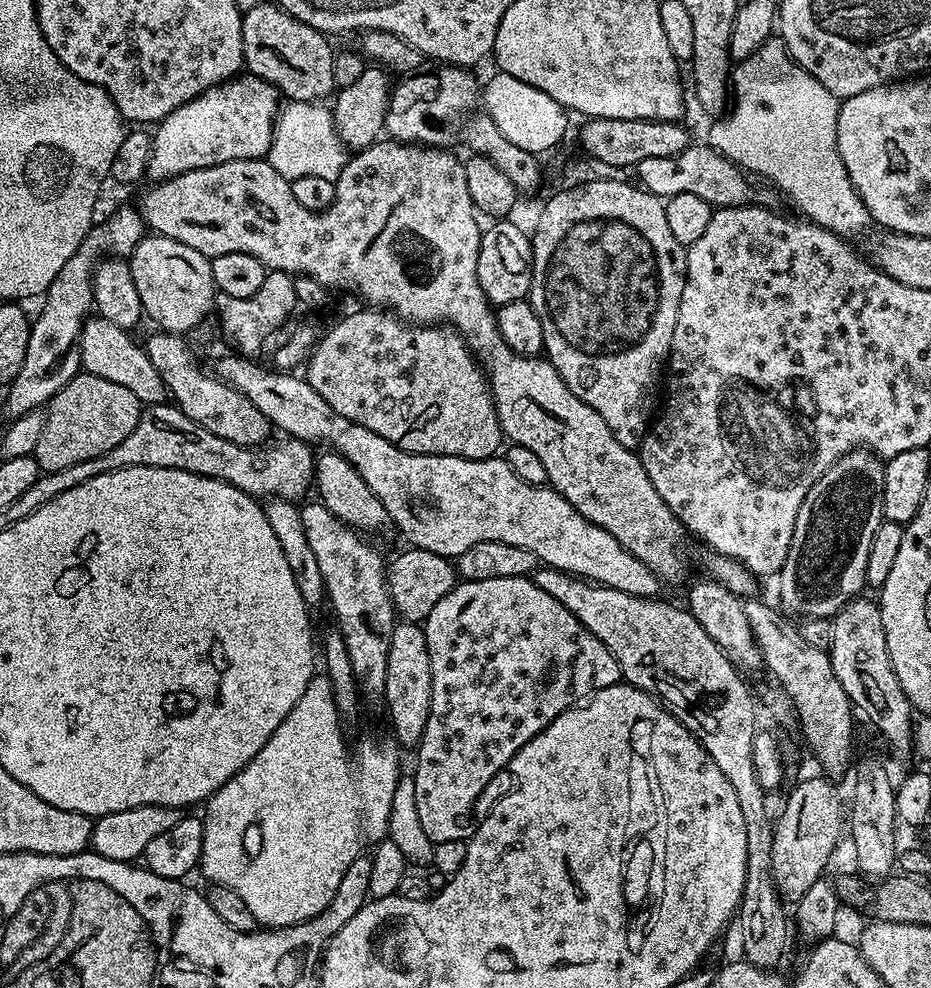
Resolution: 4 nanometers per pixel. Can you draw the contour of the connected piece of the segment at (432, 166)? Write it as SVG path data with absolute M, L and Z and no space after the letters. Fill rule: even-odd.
M381 138L375 144L371 144L369 148L359 149L349 159L348 165L344 167L342 174L334 182L336 186L334 200L322 212L306 210L306 206L302 206L302 202L298 202L298 198L294 198L291 183L274 168L267 158L222 162L218 166L190 170L172 176L168 180L153 183L148 186L152 188L145 190L144 197L141 198L140 204L138 203L138 211L143 216L145 225L155 235L174 238L178 242L182 242L182 246L190 246L190 250L198 250L198 254L203 256L211 258L239 252L250 254L250 258L258 258L258 262L262 262L265 269L273 272L286 272L293 278L309 276L322 282L329 290L341 288L344 292L353 292L354 295L361 296L368 303L365 305L375 306L380 310L387 310L392 304L406 304L406 310L410 312L410 310L414 310L412 304L416 304L416 316L411 323L421 326L448 325L455 328L464 337L465 344L472 349L477 361L483 365L482 371L487 379L488 388L492 392L492 401L496 407L503 439L518 446L527 446L542 462L542 467L546 469L548 475L548 484L553 490L562 494L562 498L566 498L566 502L570 502L570 506L574 506L574 510L578 510L578 514L582 514L582 518L586 518L586 522L594 522L594 526L602 526L602 530L606 530L606 534L618 538L621 546L630 550L630 554L634 554L656 576L660 577L661 581L682 579L688 572L688 563L692 560L691 542L693 543L693 541L690 539L690 533L684 527L684 523L672 513L670 506L666 506L666 502L662 502L658 490L654 490L654 482L650 482L639 455L633 449L622 446L622 442L618 442L618 438L614 438L612 427L604 421L602 414L598 414L598 410L594 410L586 402L582 402L582 398L578 398L578 394L574 394L574 390L570 390L570 386L564 381L562 374L558 374L556 367L547 358L520 356L504 345L504 340L496 325L493 305L489 304L486 294L482 292L482 286L478 282L478 250L480 249L482 224L476 221L478 213L476 207L472 205L470 189L466 186L464 160L456 157L454 153L455 151L446 148L429 148L423 144L404 144L400 140Z

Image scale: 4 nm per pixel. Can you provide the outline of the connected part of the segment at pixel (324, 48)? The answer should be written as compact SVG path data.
M262 2L258 6L247 9L241 15L242 22L242 50L244 51L244 68L251 75L258 76L270 82L277 90L281 97L289 101L313 101L320 102L325 98L331 97L336 88L334 80L334 48L328 45L329 37L325 33L314 30L306 26L298 18L294 18L290 13L284 11L279 3Z

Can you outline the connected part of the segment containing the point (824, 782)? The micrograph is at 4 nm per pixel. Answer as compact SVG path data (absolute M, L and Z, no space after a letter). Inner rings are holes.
M818 776L818 778L808 778L802 781L793 788L784 804L784 808L779 818L777 816L775 819L772 831L774 834L774 846L772 847L772 881L775 882L777 893L780 895L781 899L787 903L795 904L796 902L800 901L802 895L806 894L807 890L810 890L810 886L812 886L818 879L823 877L823 874L825 873L823 870L827 866L838 844L838 840L842 832L842 804L835 788L831 784L833 783L829 779L822 776Z

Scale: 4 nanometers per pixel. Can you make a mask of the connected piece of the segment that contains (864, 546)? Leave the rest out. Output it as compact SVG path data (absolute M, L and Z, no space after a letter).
M847 452L834 462L834 466L830 466L830 470L826 470L826 474L822 474L822 478L818 478L818 482L814 482L814 486L810 486L810 494L806 494L802 506L798 506L798 518L794 518L794 538L790 538L786 562L778 573L779 607L785 613L799 618L831 618L863 593L860 591L865 590L867 585L871 543L878 534L880 524L885 521L882 506L884 466L885 461L874 452Z

